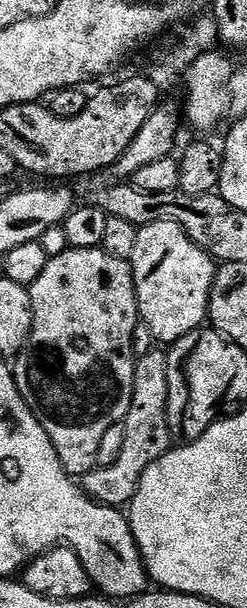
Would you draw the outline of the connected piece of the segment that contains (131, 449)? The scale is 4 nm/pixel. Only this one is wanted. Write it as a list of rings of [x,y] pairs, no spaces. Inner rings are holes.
[[[153,349],[136,360],[134,393],[123,422],[126,438],[122,441],[118,461],[114,461],[114,465],[97,467],[83,476],[84,494],[101,507],[127,508],[138,493],[146,469],[150,469],[150,465],[154,465],[154,461],[162,458],[173,446],[172,430],[168,424],[168,357],[159,350]]]

